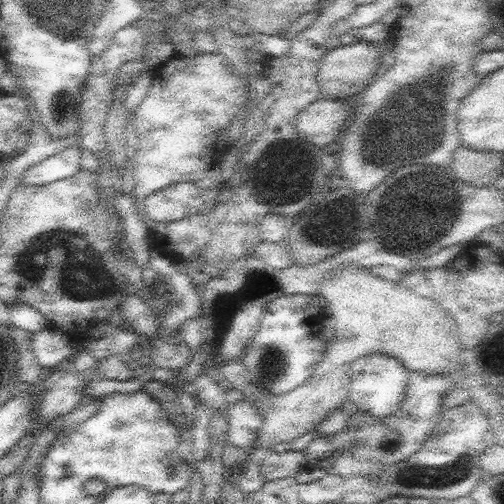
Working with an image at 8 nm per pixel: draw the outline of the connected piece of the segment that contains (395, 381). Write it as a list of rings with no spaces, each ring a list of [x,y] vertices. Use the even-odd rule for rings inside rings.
[[[372,354],[352,361],[350,365],[351,383],[349,386],[349,400],[362,413],[369,417],[384,418],[394,414],[402,406],[406,398],[410,370],[394,356]]]

